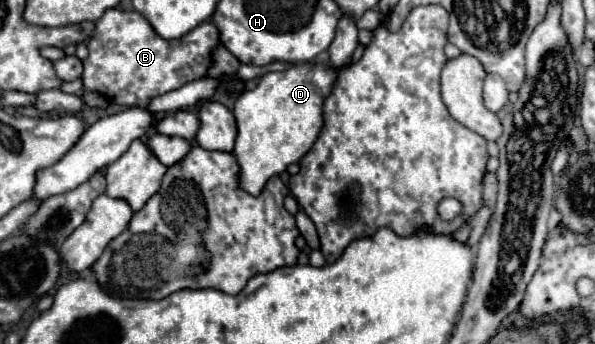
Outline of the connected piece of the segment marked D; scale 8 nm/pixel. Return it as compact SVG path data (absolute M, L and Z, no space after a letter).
M325 61L293 65L291 69L285 69L285 71L265 73L255 89L243 91L237 97L233 107L235 119L237 119L237 141L235 141L233 155L239 163L239 187L243 191L257 197L271 177L281 175L291 163L297 163L313 147L323 125L323 113L321 113L323 99L329 95L335 83L335 75L337 75L337 69Z

